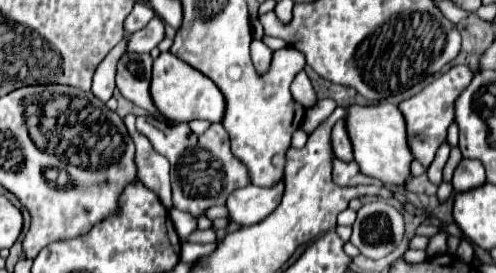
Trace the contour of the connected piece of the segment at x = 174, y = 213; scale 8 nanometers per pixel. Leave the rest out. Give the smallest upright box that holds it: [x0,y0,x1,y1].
[170,207,196,241]

